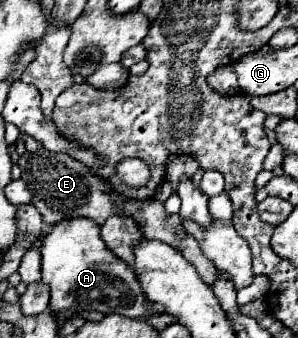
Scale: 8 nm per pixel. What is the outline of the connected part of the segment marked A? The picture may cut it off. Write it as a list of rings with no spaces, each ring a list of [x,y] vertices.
[[[65,219],[65,223],[49,225],[41,241],[43,283],[51,287],[51,309],[83,309],[101,313],[119,313],[127,317],[153,317],[167,313],[159,303],[147,301],[135,273],[115,257],[101,239],[101,225],[91,219]]]

